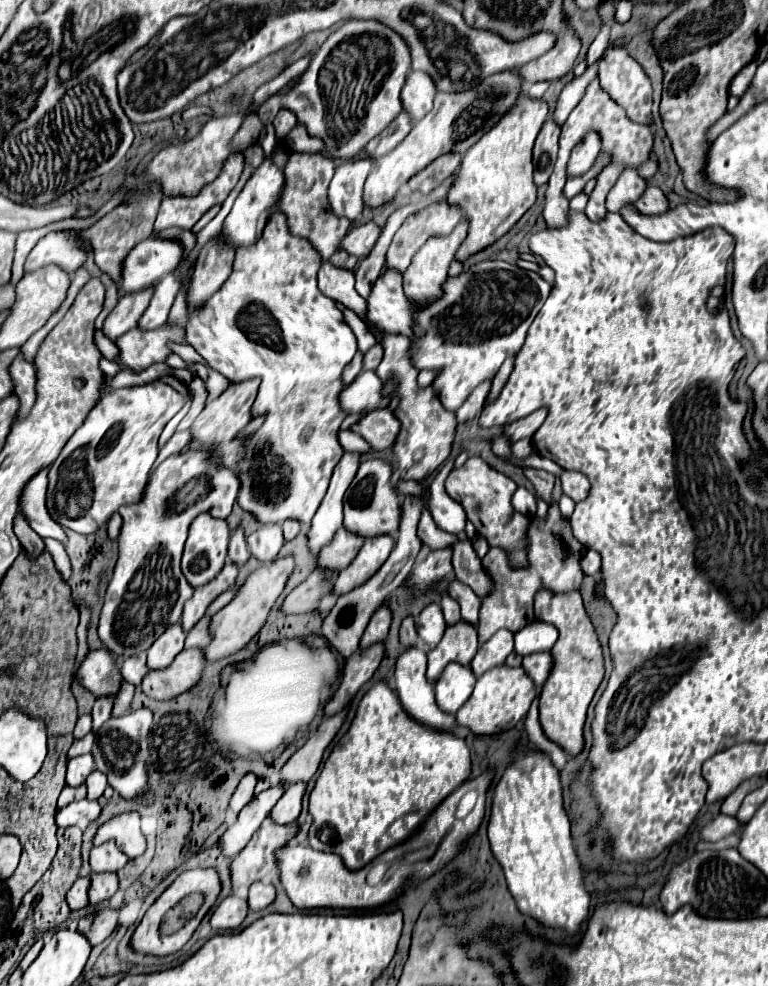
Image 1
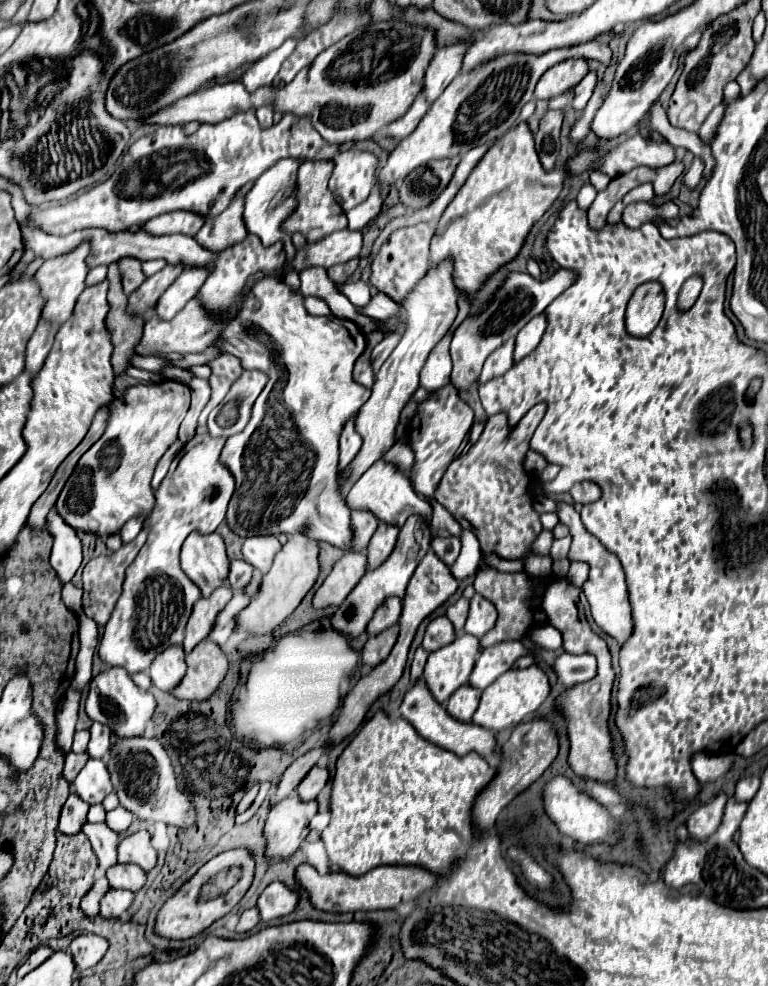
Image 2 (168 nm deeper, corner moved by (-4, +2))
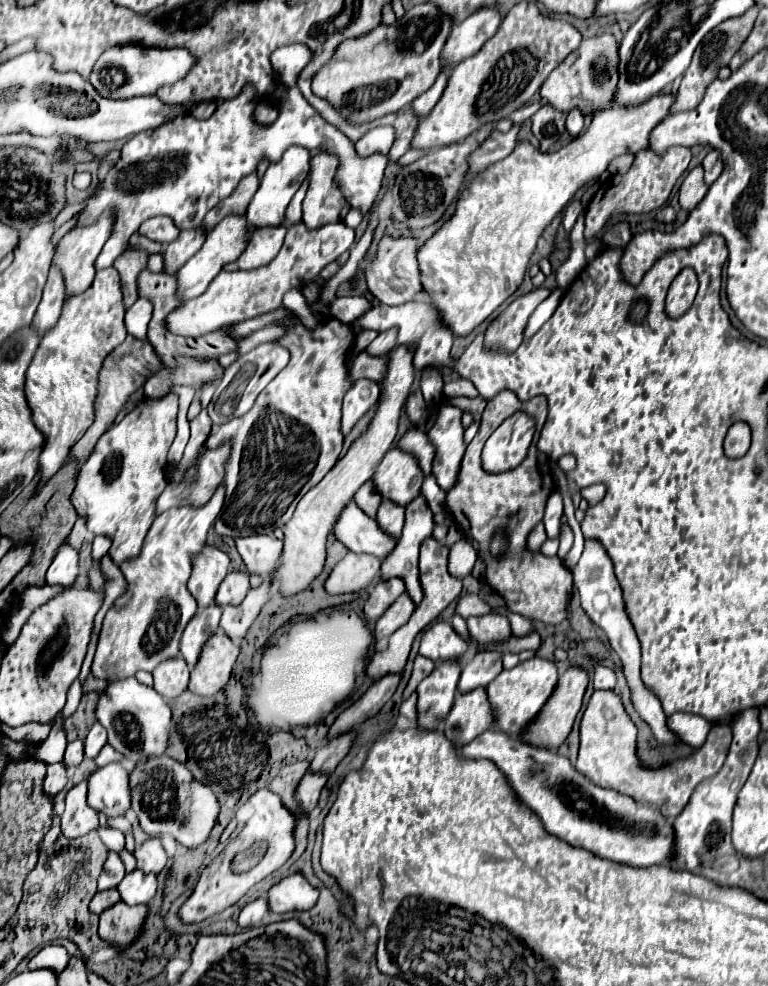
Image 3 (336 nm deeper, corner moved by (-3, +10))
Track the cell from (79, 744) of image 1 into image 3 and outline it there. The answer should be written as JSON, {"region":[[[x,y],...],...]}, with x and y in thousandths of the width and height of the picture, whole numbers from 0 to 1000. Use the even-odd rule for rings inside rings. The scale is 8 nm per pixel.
{"region":[[[82,773],[74,775],[64,775],[61,777],[61,787],[56,793],[56,801],[64,807],[72,807],[74,803],[79,803],[79,799],[87,795],[87,777]]]}

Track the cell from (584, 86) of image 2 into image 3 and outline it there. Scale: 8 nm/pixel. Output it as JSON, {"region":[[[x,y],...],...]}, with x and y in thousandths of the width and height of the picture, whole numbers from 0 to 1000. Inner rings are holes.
{"region":[[[746,110],[741,116],[738,116],[738,134],[743,138],[754,138],[757,132],[759,132],[759,116],[754,110]]]}

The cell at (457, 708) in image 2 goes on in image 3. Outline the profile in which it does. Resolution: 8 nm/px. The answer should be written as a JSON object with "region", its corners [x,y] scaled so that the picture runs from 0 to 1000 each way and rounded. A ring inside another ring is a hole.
{"region":[[[618,698],[616,702],[595,704],[585,726],[579,728],[579,746],[600,759],[611,751],[621,748],[626,742],[642,738],[642,722],[632,704],[632,698]]]}

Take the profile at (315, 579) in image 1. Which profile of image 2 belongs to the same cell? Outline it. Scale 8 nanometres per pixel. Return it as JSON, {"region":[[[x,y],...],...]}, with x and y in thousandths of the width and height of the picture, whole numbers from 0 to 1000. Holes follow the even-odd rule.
{"region":[[[451,560],[432,576],[422,592],[409,602],[409,617],[443,615],[451,604],[461,598],[466,588],[477,582],[477,562],[474,560]]]}

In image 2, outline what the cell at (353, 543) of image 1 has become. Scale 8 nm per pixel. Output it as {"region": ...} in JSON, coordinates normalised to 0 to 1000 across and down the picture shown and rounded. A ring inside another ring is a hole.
{"region":[[[458,517],[458,535],[461,535],[461,548],[458,554],[461,558],[474,558],[484,546],[484,542],[492,535],[492,525],[484,519],[477,517]]]}

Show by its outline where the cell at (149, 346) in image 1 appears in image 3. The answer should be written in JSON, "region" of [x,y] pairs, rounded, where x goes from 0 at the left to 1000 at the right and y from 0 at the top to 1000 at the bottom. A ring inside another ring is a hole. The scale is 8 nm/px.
{"region":[[[395,225],[387,229],[379,229],[379,231],[374,231],[368,252],[355,266],[350,266],[340,272],[332,272],[332,274],[285,276],[262,300],[246,304],[246,306],[230,310],[225,316],[220,316],[220,320],[215,325],[215,333],[217,333],[217,337],[233,339],[233,341],[267,341],[272,337],[288,335],[296,329],[306,329],[306,327],[314,327],[322,323],[340,320],[345,316],[355,316],[366,310],[371,296],[376,296],[379,292],[392,292],[392,290],[402,288],[402,284],[413,282],[415,276],[428,266],[434,266],[449,254],[454,254],[460,243],[462,243],[462,235],[454,229],[449,229],[447,225],[423,227],[413,233],[397,233]]]}

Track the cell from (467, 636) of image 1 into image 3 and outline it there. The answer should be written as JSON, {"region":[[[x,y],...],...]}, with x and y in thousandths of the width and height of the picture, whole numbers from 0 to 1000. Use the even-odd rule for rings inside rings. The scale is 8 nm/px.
{"region":[[[572,669],[566,680],[546,694],[546,736],[566,740],[590,716],[600,686],[598,669]]]}

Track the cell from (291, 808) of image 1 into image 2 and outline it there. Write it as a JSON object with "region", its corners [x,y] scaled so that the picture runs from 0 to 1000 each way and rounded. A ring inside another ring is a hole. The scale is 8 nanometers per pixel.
{"region":[[[409,777],[388,797],[388,805],[393,807],[393,811],[409,811],[417,805],[417,801],[424,797],[427,789],[430,783],[424,777]]]}

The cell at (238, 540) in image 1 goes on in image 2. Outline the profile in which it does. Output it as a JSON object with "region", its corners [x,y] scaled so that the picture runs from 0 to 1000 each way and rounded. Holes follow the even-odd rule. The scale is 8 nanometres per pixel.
{"region":[[[302,568],[299,572],[299,584],[297,584],[297,592],[302,598],[315,598],[323,594],[328,586],[328,574],[320,572],[320,570],[310,570],[310,568]]]}

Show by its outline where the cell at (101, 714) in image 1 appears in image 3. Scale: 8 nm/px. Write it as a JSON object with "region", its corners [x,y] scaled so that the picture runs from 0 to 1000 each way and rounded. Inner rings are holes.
{"region":[[[126,732],[118,740],[116,740],[116,744],[113,744],[113,748],[111,748],[111,767],[116,767],[116,769],[124,769],[126,765],[129,765],[129,761],[134,759],[134,755],[139,753],[139,742],[132,738],[132,734]]]}

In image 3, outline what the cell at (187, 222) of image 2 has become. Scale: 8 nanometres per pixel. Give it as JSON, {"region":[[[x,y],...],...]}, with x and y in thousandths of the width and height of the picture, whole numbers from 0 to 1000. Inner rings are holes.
{"region":[[[199,219],[189,223],[181,235],[202,245],[215,245],[215,247],[225,245],[236,237],[236,233],[228,229],[228,225],[220,219]]]}

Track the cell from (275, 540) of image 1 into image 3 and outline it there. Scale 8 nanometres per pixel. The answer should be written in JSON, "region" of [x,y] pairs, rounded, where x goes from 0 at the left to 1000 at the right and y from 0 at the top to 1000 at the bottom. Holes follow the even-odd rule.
{"region":[[[335,542],[322,546],[309,546],[306,550],[324,582],[348,584],[353,578],[358,578],[368,556],[368,550],[363,546]]]}

